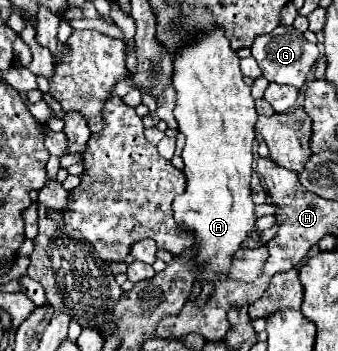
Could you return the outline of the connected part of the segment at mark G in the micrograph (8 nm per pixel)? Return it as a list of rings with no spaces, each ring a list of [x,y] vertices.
[[[279,26],[271,36],[257,36],[255,44],[251,46],[253,58],[257,60],[263,76],[269,82],[277,84],[289,84],[295,88],[301,88],[307,80],[307,72],[313,68],[313,64],[319,58],[319,50],[315,44],[305,40],[303,32],[299,32],[295,26]]]

